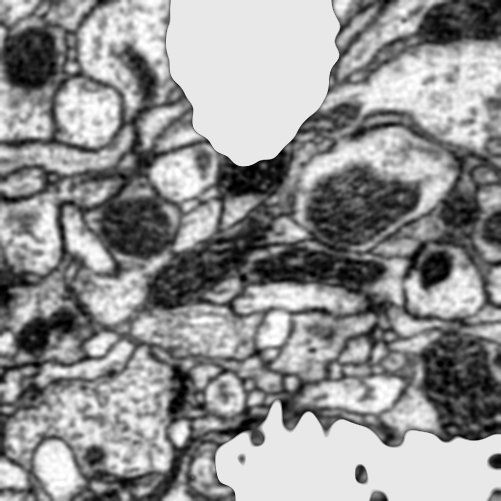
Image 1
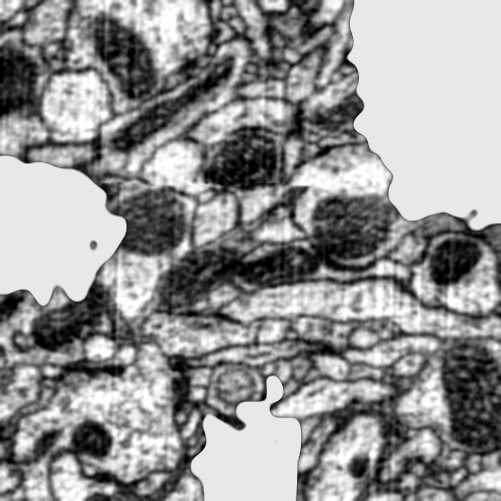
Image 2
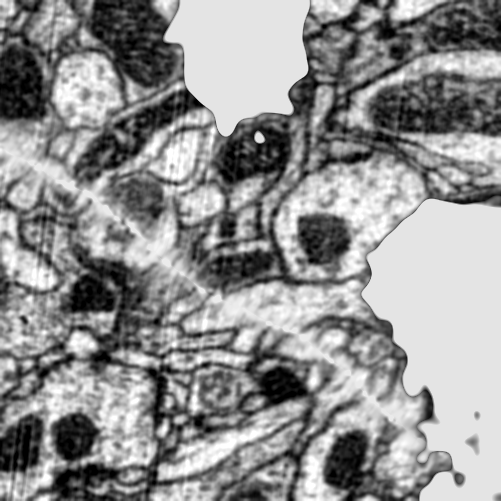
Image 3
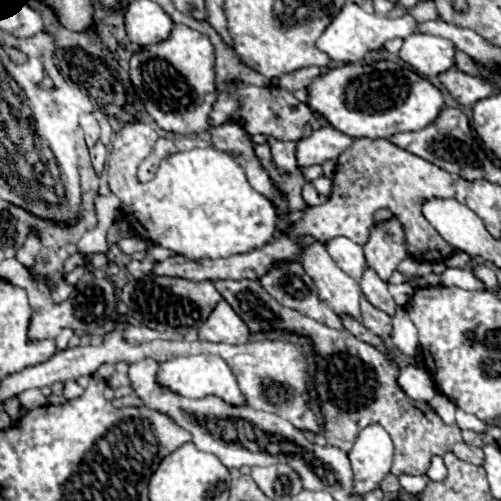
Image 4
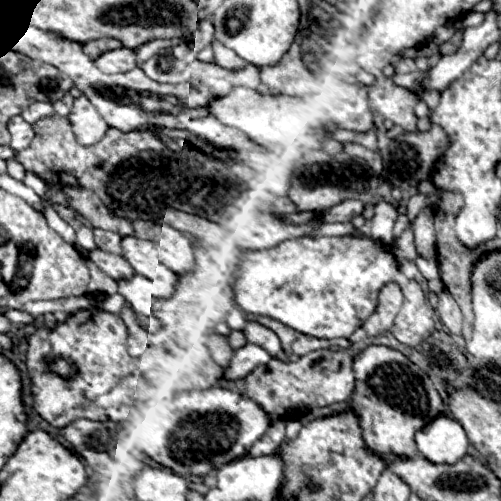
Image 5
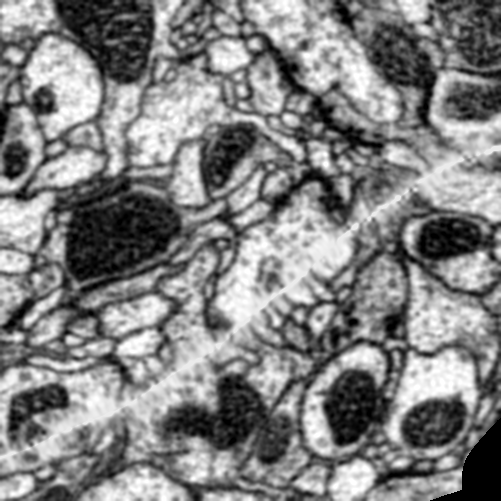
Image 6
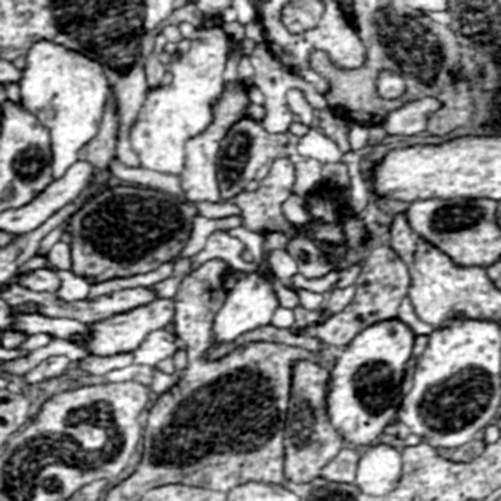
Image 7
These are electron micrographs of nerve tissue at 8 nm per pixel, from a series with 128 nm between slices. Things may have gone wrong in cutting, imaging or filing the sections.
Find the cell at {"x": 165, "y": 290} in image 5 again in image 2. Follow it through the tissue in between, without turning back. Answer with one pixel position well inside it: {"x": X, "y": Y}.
{"x": 272, "y": 333}

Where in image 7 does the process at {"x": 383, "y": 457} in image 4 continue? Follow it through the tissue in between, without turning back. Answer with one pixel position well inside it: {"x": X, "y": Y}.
{"x": 42, "y": 280}

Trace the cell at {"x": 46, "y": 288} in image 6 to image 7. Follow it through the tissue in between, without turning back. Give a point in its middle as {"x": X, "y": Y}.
{"x": 74, "y": 288}

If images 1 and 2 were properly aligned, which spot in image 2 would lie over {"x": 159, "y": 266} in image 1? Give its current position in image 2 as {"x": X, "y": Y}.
{"x": 169, "y": 267}

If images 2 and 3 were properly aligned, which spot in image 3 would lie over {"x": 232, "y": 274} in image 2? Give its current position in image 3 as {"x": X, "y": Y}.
{"x": 209, "y": 270}

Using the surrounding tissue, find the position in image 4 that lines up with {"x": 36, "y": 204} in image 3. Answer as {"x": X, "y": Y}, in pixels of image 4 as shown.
{"x": 316, "y": 487}

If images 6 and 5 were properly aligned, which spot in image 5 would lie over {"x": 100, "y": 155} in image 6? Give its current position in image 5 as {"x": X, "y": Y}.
{"x": 238, "y": 96}

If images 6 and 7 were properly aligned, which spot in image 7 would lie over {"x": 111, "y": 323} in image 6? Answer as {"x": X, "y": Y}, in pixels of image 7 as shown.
{"x": 137, "y": 332}

